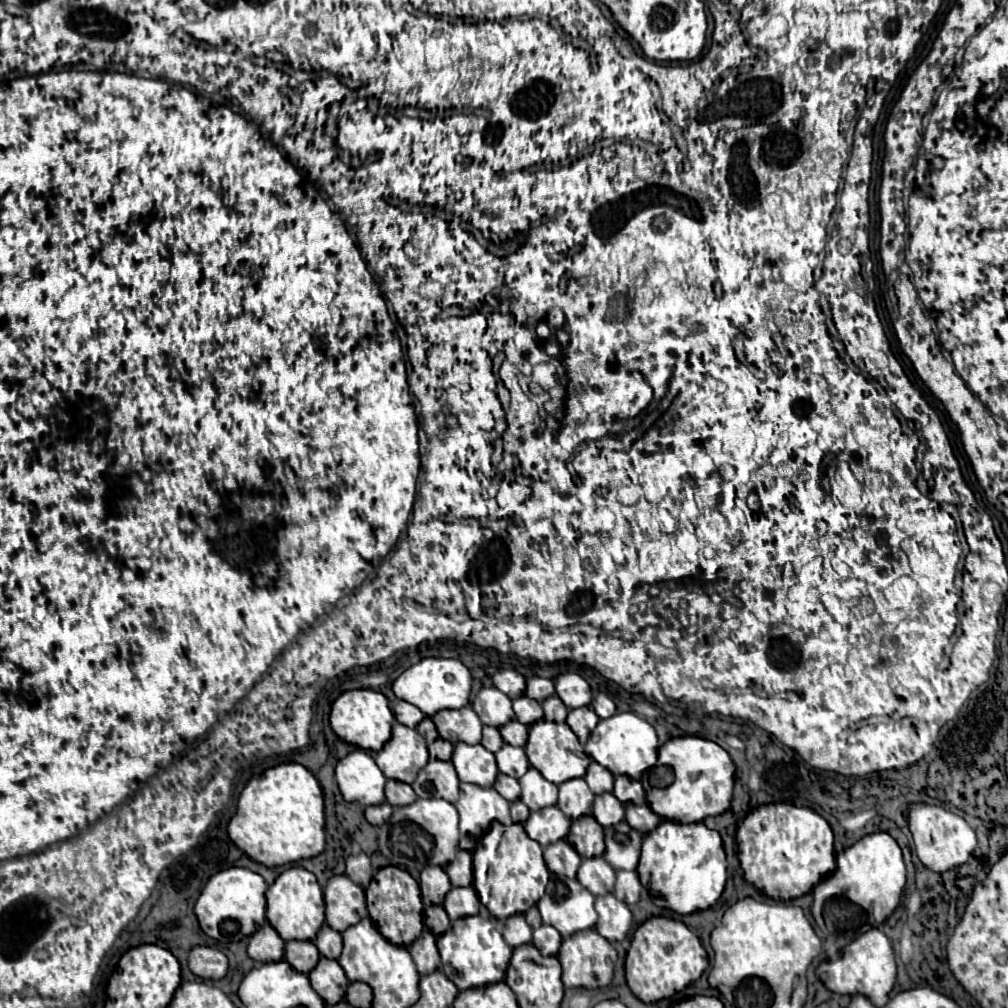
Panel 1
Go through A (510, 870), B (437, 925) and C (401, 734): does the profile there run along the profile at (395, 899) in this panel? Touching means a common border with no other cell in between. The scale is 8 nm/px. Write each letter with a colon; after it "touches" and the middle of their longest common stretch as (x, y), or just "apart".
A: apart
B: touches (423, 918)
C: apart

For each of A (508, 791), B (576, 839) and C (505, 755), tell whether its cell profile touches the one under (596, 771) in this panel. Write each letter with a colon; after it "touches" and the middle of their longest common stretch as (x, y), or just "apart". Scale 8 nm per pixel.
A: apart
B: apart
C: apart

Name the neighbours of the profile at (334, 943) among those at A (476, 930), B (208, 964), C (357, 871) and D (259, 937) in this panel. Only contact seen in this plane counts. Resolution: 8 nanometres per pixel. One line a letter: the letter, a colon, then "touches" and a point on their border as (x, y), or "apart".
A: apart
B: apart
C: apart
D: apart

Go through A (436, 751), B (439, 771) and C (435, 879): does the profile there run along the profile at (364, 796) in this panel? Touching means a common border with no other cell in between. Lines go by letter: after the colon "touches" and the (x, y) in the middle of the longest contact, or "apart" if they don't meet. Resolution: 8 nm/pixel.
A: apart
B: apart
C: apart

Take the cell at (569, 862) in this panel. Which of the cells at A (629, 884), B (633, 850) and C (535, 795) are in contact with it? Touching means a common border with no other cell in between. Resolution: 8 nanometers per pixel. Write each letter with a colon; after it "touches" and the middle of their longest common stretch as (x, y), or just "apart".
A: apart
B: apart
C: apart

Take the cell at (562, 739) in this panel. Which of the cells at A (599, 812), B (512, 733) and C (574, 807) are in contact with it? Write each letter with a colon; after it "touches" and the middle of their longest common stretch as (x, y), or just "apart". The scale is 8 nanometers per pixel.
A: apart
B: touches (527, 736)
C: touches (570, 779)

